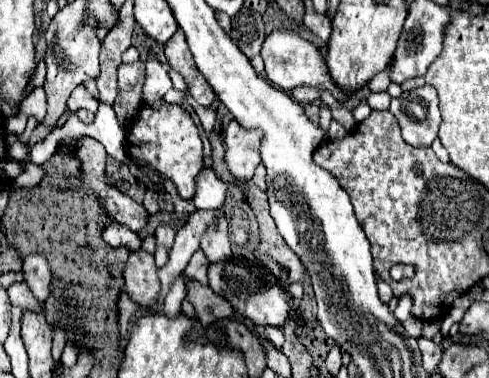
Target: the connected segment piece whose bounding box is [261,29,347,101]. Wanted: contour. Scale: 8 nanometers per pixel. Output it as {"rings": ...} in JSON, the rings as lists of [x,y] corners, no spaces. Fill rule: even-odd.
{"rings":[[[285,29],[271,31],[261,47],[261,57],[265,61],[267,79],[283,91],[291,91],[293,87],[299,87],[299,85],[311,85],[311,87],[325,87],[339,101],[347,99],[347,95],[331,81],[327,67],[325,67],[325,61],[317,55],[317,47],[311,41],[303,39],[299,33],[285,31]]]}

